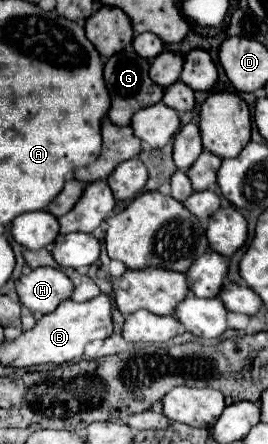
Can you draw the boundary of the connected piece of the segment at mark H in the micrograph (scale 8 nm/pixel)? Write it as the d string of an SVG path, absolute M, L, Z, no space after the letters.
M35 268L17 280L19 302L35 316L53 312L73 292L73 282L57 268Z

